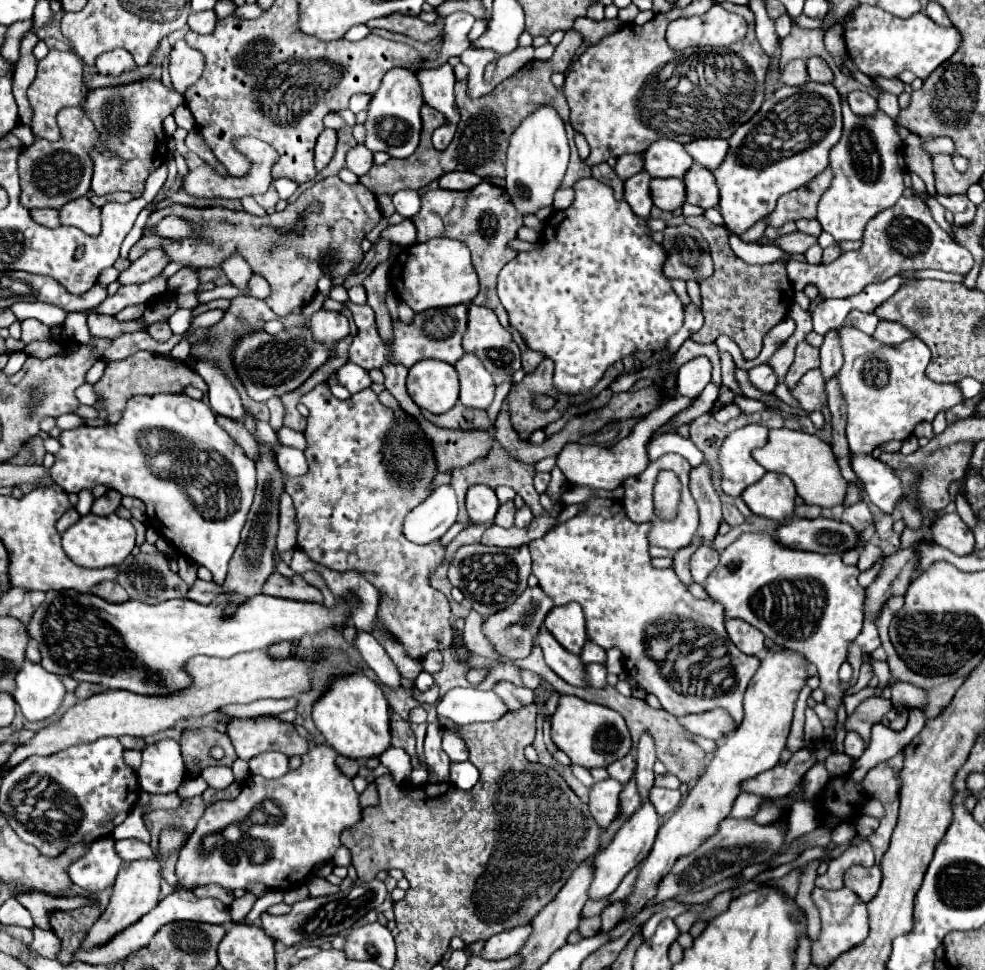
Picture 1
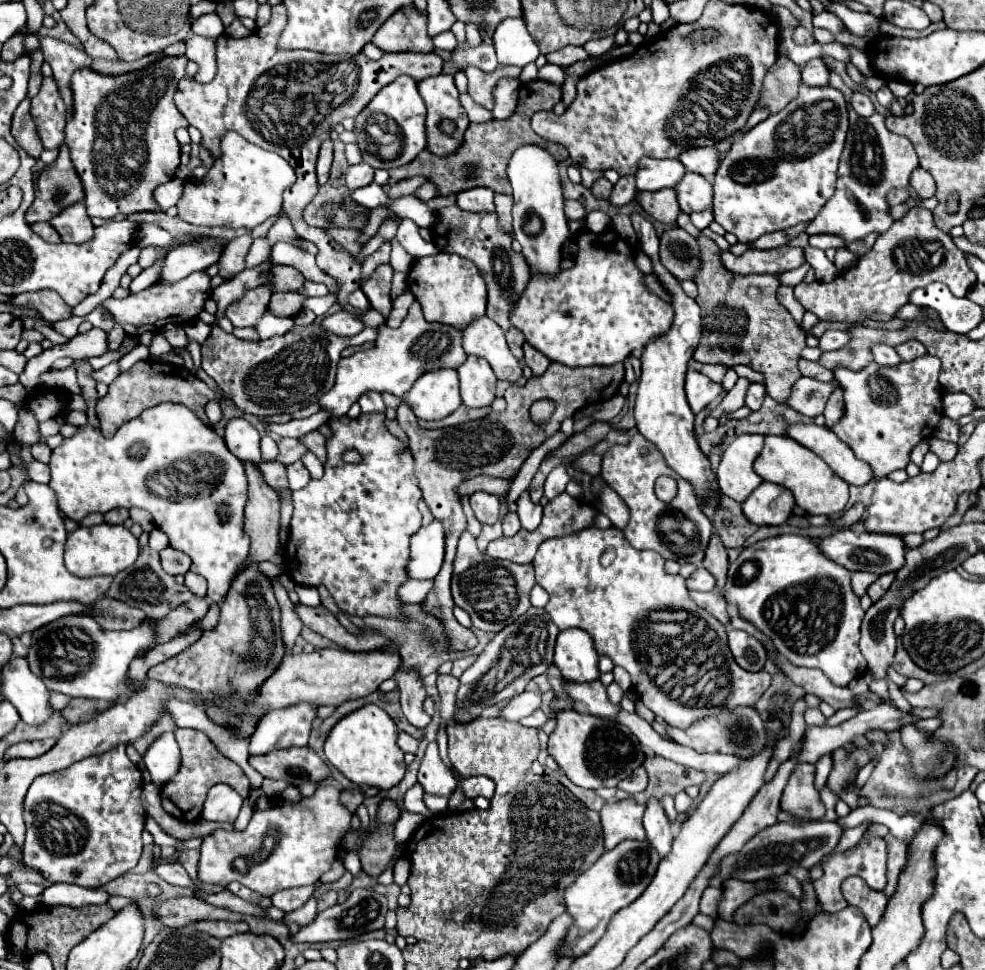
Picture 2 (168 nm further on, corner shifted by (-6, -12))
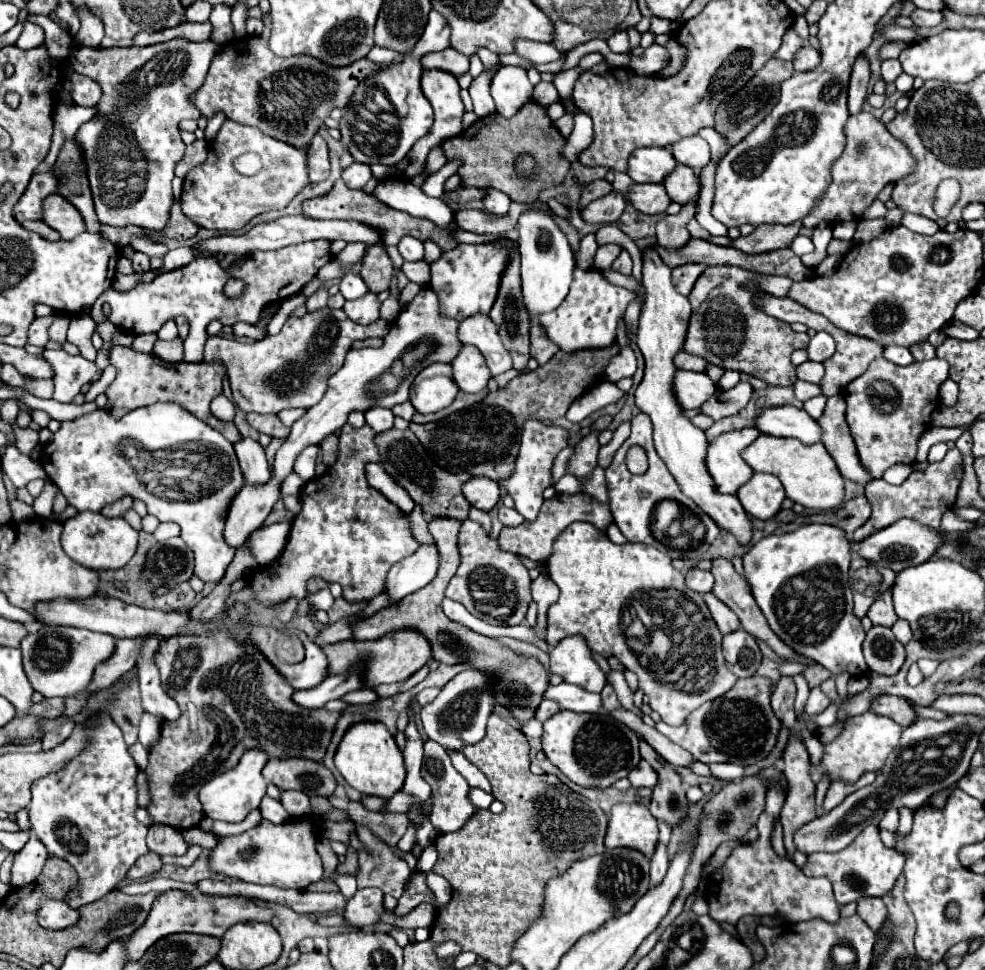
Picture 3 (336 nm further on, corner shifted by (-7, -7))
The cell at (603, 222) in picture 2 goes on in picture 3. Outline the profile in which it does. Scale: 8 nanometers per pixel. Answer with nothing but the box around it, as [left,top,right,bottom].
[574,235,598,271]

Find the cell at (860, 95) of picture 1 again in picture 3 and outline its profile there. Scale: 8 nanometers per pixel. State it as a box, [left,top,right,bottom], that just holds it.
[848,55,870,113]

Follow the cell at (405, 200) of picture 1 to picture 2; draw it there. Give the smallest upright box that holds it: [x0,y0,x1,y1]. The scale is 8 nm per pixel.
[395,220,439,258]

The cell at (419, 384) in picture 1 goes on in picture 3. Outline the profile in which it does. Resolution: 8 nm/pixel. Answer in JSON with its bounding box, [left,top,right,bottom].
[410,363,458,413]

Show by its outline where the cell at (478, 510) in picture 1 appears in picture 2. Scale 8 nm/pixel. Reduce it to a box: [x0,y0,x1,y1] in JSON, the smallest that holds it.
[471,492,499,524]

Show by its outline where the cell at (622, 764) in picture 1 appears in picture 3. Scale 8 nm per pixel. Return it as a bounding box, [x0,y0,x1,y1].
[628,759,658,787]

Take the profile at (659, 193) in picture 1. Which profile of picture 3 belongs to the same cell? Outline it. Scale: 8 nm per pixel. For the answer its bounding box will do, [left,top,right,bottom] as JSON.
[628,183,670,215]

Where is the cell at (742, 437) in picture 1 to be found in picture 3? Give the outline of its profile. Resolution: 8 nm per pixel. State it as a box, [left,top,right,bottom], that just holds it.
[706,427,760,493]

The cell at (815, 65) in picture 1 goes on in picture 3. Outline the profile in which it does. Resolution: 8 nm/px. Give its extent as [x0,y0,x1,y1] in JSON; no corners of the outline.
[794,45,820,71]

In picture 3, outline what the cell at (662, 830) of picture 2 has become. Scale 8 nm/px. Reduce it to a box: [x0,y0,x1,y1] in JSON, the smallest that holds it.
[650,845,668,889]

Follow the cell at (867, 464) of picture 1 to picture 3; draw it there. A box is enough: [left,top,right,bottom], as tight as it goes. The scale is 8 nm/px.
[756,405,820,443]

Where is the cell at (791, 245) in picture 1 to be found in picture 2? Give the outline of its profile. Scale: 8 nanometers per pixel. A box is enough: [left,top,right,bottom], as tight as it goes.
[721,246,805,274]

